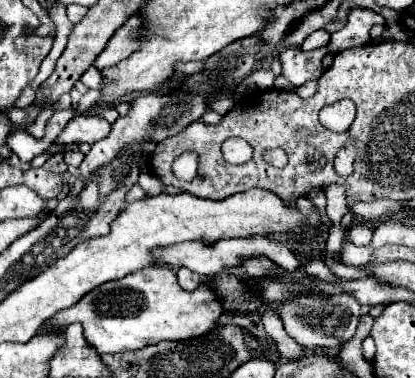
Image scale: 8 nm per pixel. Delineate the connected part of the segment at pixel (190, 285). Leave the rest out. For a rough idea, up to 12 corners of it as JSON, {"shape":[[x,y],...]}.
{"shape":[[177,270],[179,286],[191,292],[199,286],[201,276],[187,270]]}

